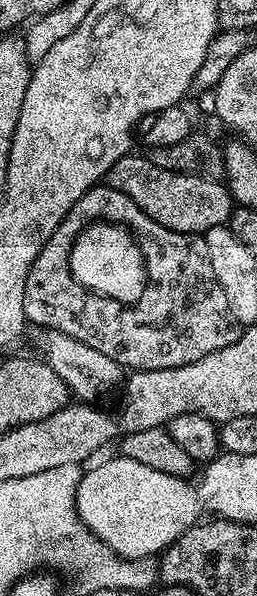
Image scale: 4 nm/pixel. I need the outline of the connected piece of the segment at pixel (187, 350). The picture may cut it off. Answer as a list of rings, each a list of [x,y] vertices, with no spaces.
[[[124,194],[120,195],[119,201],[115,201],[115,205],[123,205],[123,213],[131,213],[131,217],[127,217],[127,223],[133,223],[134,229],[138,230],[139,237],[142,238],[143,251],[147,253],[147,265],[150,265],[151,270],[151,290],[147,301],[141,303],[140,309],[135,309],[135,313],[131,313],[131,309],[125,307],[127,321],[131,321],[131,341],[123,341],[123,345],[99,345],[101,355],[109,355],[118,365],[123,366],[124,370],[138,371],[185,367],[185,363],[197,363],[197,359],[205,359],[205,355],[213,355],[213,351],[221,351],[221,347],[229,347],[229,343],[233,343],[239,338],[241,326],[229,311],[229,299],[225,299],[225,291],[221,291],[221,283],[217,283],[217,275],[213,275],[213,263],[209,263],[209,247],[205,247],[203,236],[197,233],[178,233],[172,229],[161,227],[161,223],[149,219],[149,215],[145,215],[145,211],[141,211],[141,207],[137,207],[137,203],[133,203],[133,199],[129,199]]]

